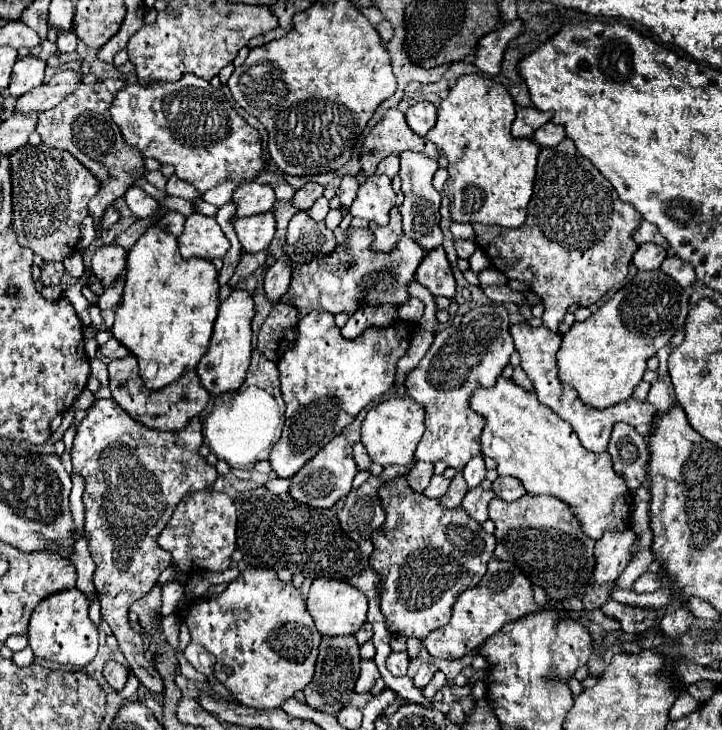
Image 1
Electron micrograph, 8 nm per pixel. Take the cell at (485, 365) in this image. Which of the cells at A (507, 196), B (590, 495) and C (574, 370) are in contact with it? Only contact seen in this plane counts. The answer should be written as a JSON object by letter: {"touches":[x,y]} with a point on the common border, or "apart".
{"A":"apart","B":{"touches":[479,413]},"C":"apart"}

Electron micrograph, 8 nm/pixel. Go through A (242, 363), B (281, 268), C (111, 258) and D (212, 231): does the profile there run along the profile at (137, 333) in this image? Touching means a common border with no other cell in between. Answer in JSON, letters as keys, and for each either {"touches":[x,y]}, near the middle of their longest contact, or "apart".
{"A":{"touches":[210,337]},"B":"apart","C":{"touches":[126,260]},"D":{"touches":[190,257]}}

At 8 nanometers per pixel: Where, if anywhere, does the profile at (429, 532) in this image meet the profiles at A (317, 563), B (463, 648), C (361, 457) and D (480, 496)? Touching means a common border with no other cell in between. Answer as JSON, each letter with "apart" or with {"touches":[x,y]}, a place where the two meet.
{"A":{"touches":[379,594]},"B":{"touches":[457,598]},"C":"apart","D":{"touches":[470,515]}}

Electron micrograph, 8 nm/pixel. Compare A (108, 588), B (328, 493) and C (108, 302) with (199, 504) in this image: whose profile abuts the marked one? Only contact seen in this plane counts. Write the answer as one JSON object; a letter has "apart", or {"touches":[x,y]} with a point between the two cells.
{"A":{"touches":[170,519]},"B":"apart","C":"apart"}

